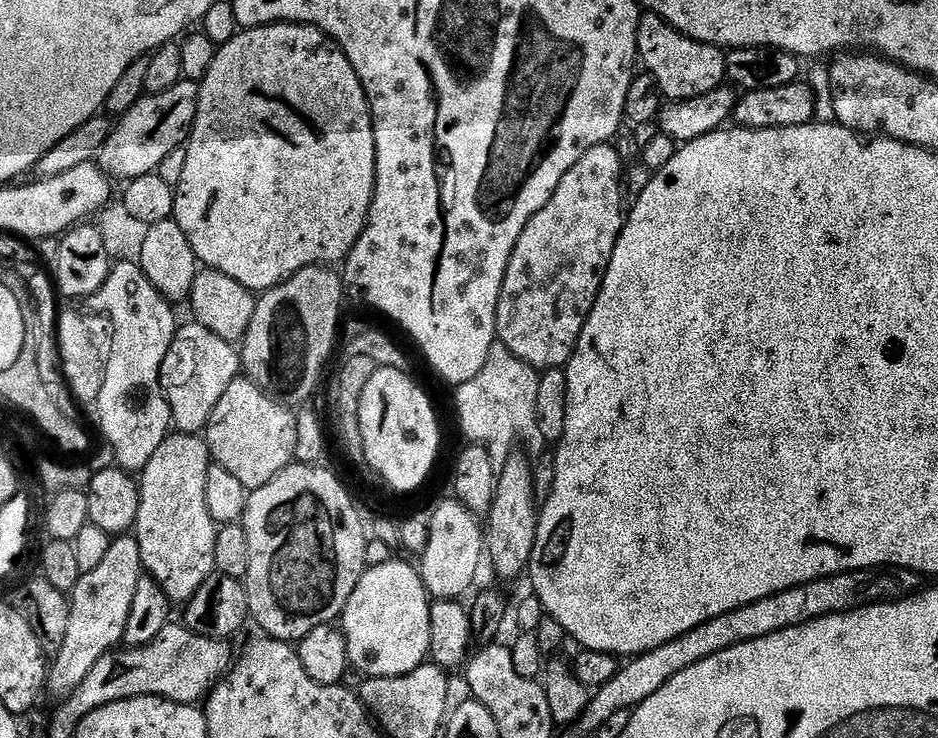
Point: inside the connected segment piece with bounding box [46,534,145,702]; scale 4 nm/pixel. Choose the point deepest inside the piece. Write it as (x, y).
(99, 605)

